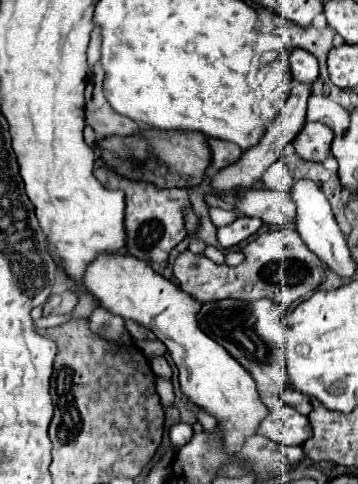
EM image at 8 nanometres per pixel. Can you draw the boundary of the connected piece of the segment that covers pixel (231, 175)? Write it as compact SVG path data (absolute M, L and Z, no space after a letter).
M294 84L292 94L290 94L286 106L284 106L282 112L276 116L276 120L270 124L270 128L266 130L266 136L264 136L256 146L252 146L250 150L246 150L246 152L242 154L242 158L240 158L236 164L232 164L232 166L228 166L228 168L216 172L216 174L212 176L212 180L210 180L212 188L214 188L214 190L222 190L222 192L232 190L232 188L252 188L252 186L262 178L262 174L266 172L266 168L270 168L276 160L280 160L284 146L286 146L288 142L292 142L292 140L296 138L296 134L300 132L300 128L304 126L304 122L306 122L306 102L308 102L308 98L310 98L310 86L308 86L308 84Z

